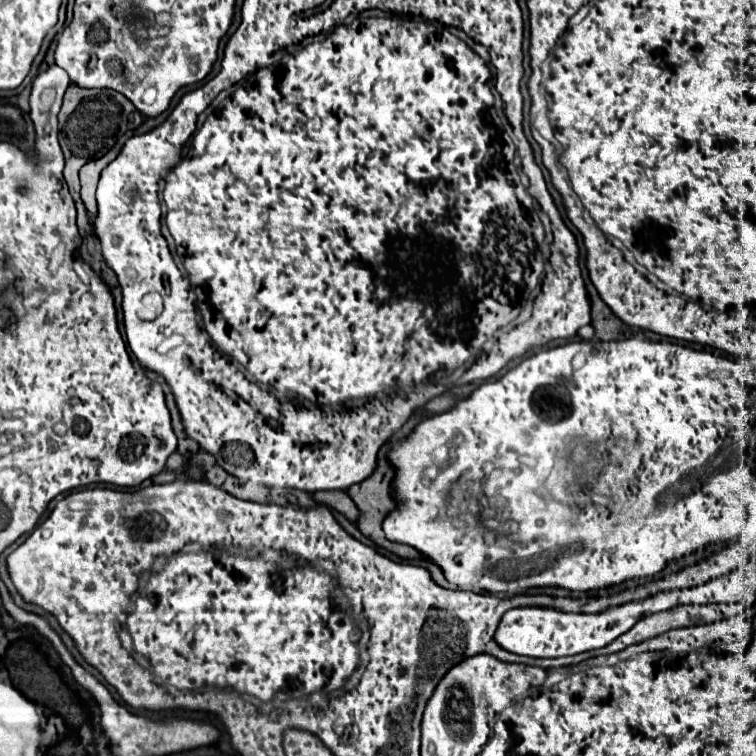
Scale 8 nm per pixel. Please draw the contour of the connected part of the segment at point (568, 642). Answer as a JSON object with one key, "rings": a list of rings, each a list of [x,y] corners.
{"rings":[[[734,570],[728,576],[718,576],[706,584],[694,586],[694,588],[682,588],[682,590],[666,590],[652,594],[644,600],[626,602],[620,606],[612,606],[604,612],[596,614],[568,614],[560,612],[556,608],[540,608],[540,606],[524,606],[524,608],[512,608],[508,610],[496,630],[496,642],[506,648],[508,652],[522,654],[522,656],[534,656],[534,658],[556,658],[556,656],[568,656],[568,654],[580,654],[586,650],[596,650],[612,640],[616,640],[620,634],[630,630],[642,614],[656,614],[662,610],[670,610],[678,604],[708,604],[708,602],[738,602],[738,592],[742,588],[742,570]]]}

